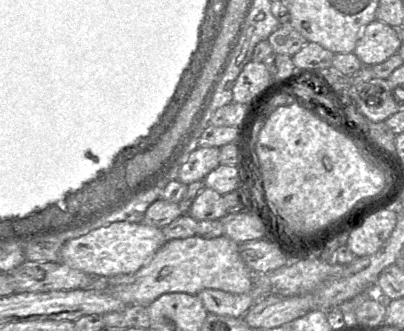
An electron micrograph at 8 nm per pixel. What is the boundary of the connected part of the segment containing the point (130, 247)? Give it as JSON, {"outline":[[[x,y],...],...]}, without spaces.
{"outline":[[[115,222],[67,241],[61,250],[61,262],[91,276],[132,274],[142,268],[165,243],[161,228],[142,222]]]}

